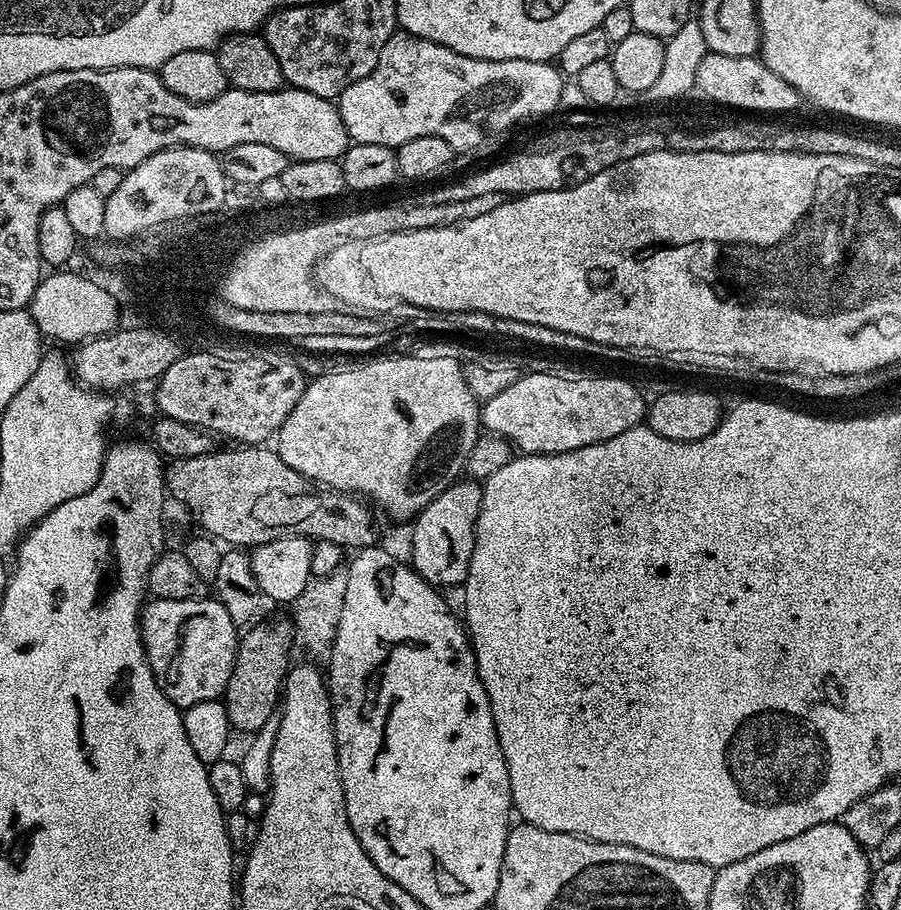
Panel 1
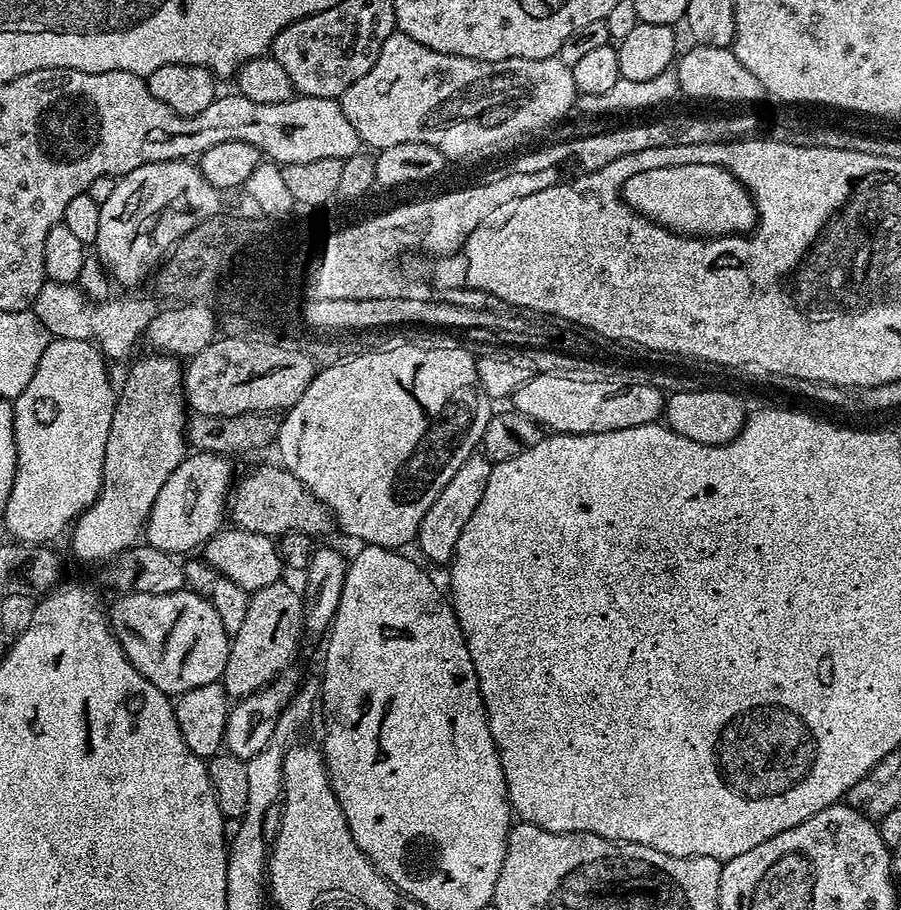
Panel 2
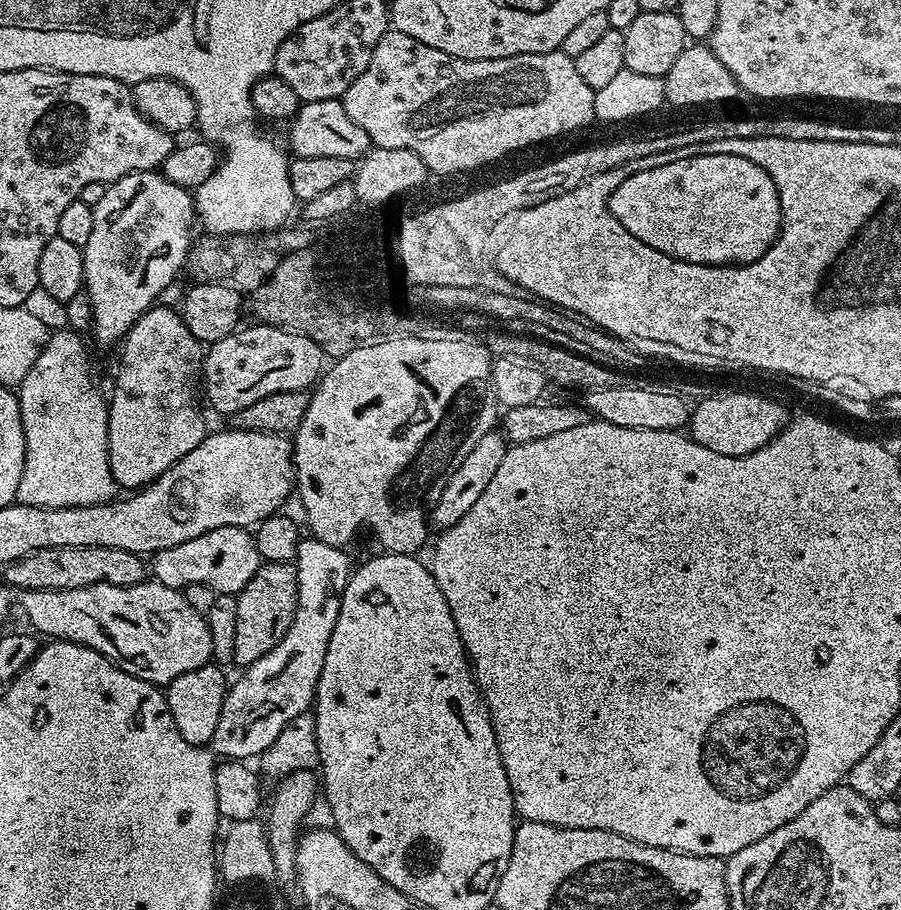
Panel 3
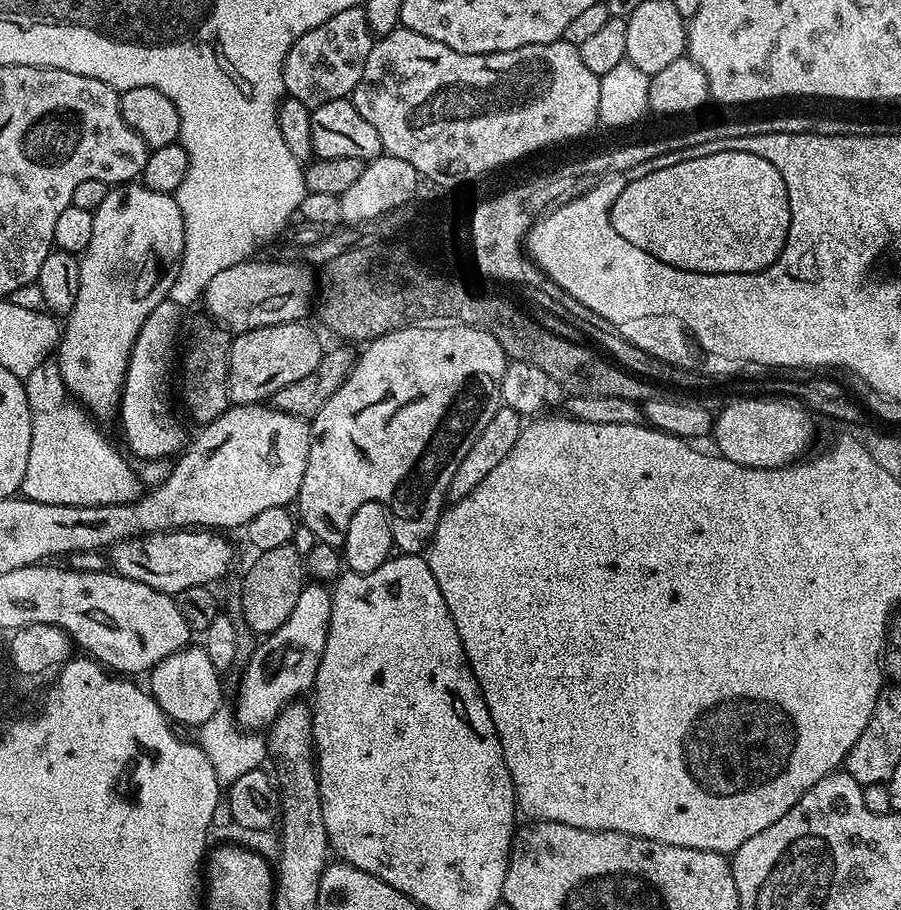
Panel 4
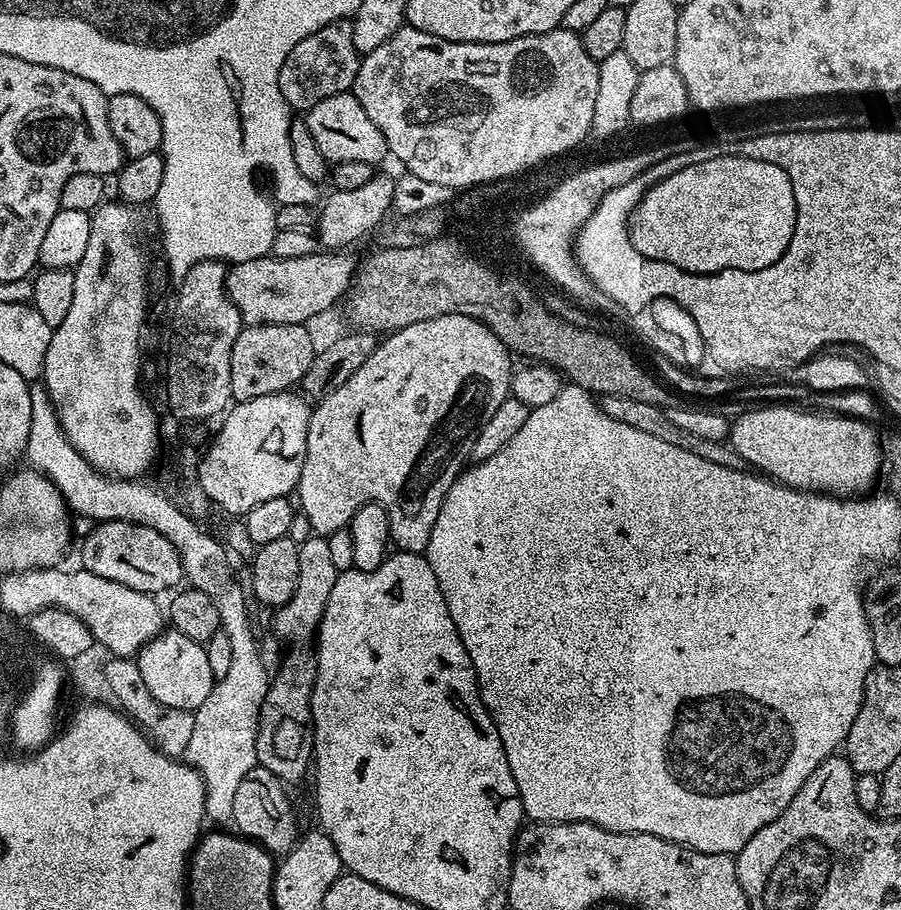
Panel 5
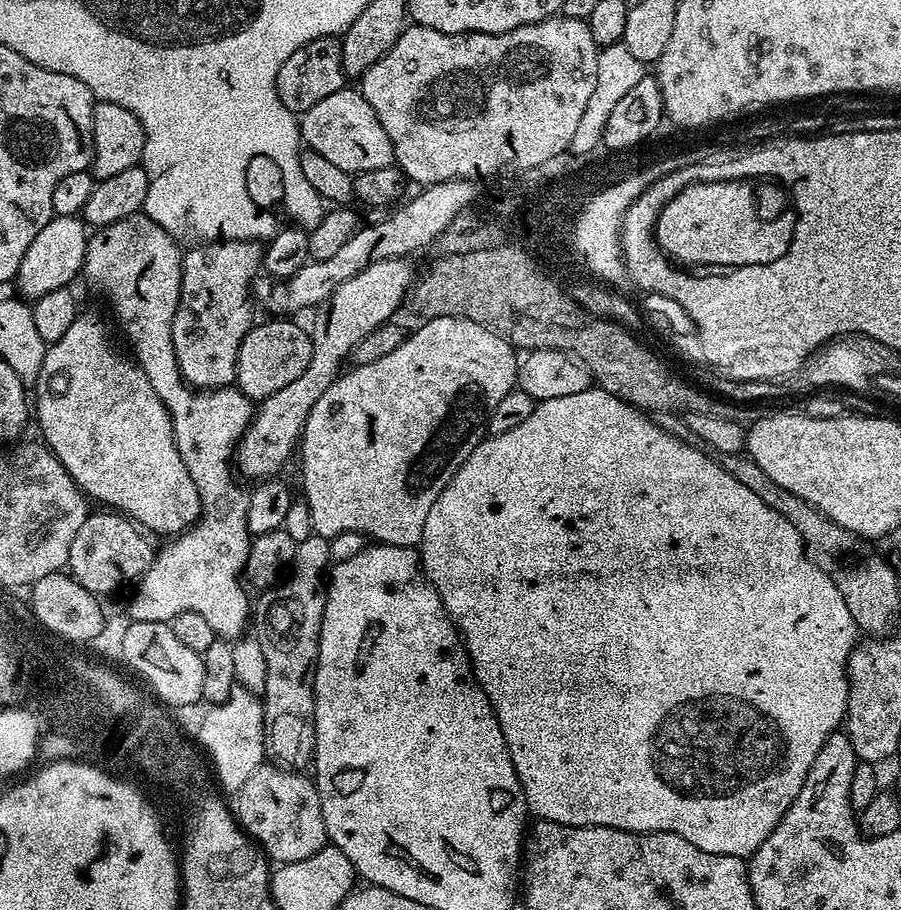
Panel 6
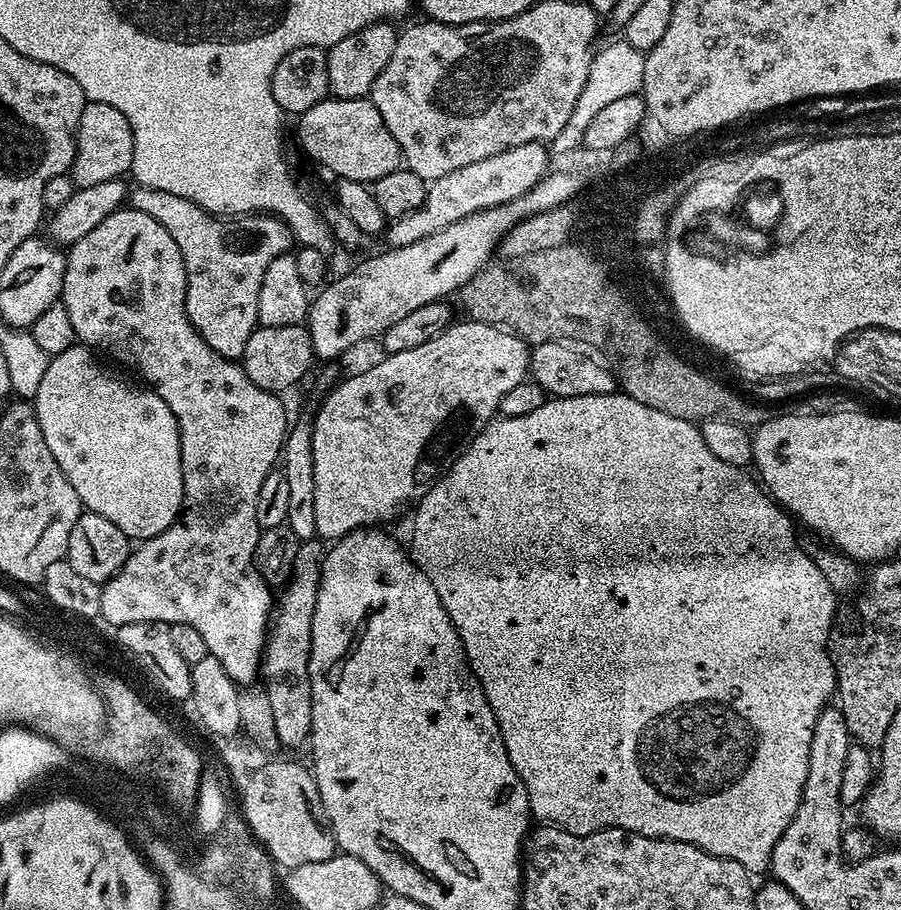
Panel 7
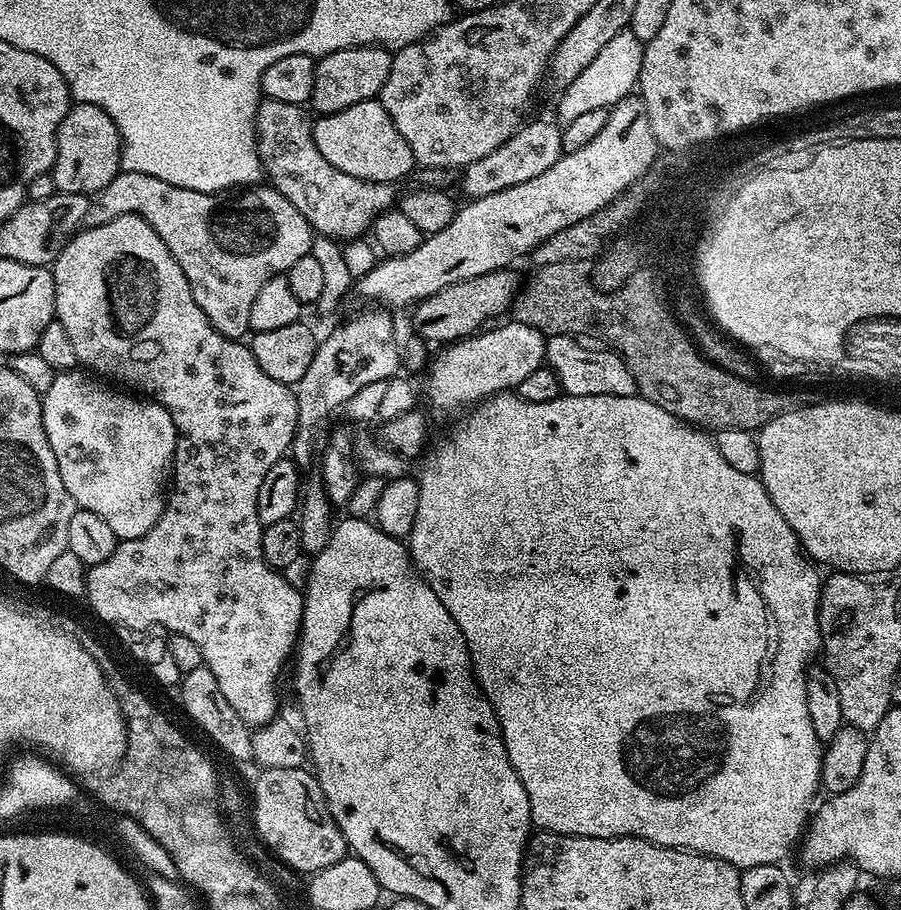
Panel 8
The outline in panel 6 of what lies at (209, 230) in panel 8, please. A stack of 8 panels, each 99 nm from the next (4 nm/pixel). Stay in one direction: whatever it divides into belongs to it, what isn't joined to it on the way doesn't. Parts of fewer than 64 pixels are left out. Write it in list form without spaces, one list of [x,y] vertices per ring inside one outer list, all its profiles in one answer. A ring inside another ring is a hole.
[[[254,240],[200,242],[183,253],[182,286],[172,323],[172,345],[182,378],[197,390],[226,388],[236,383],[236,355],[242,338],[254,327],[254,281],[261,271],[264,248]]]

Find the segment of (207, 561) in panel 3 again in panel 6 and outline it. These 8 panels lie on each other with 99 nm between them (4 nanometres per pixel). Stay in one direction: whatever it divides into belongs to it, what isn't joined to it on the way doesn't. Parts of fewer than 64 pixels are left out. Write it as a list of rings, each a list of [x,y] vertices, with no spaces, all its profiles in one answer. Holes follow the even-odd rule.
[[[115,510],[98,511],[102,512],[93,511],[86,518],[86,522],[82,522],[78,534],[74,534],[66,568],[75,580],[86,586],[86,590],[103,594],[122,587],[127,580],[139,581],[152,565],[154,547],[147,540],[149,537],[127,516]]]

